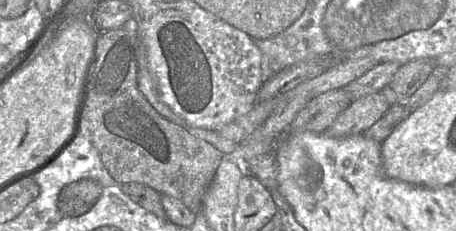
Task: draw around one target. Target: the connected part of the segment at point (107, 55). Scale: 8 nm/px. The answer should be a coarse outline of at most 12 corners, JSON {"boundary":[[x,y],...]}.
{"boundary":[[133,20],[99,32],[80,133],[119,185],[196,214],[225,154],[138,86]]}

